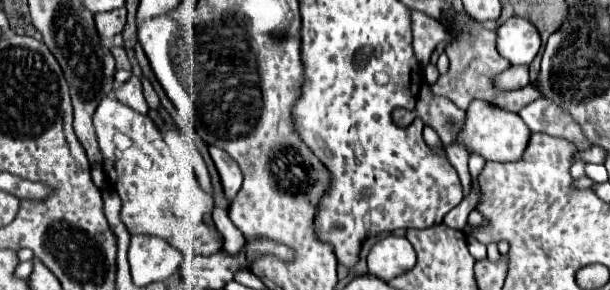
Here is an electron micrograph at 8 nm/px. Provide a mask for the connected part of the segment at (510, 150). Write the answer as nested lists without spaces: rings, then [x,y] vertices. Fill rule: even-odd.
[[[473,101],[465,111],[465,119],[455,137],[455,143],[463,145],[469,153],[481,155],[483,159],[519,161],[519,157],[523,155],[523,151],[529,143],[529,137],[531,137],[531,131],[527,129],[527,125],[523,125],[523,121],[519,121],[517,113],[499,109],[485,101]]]

